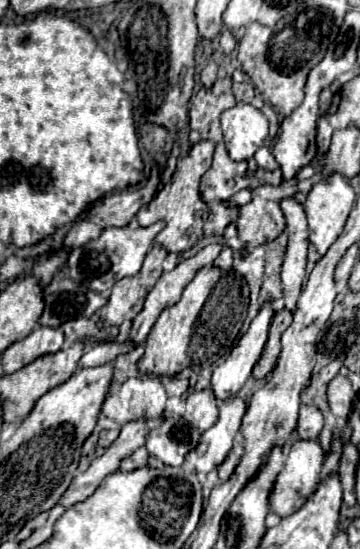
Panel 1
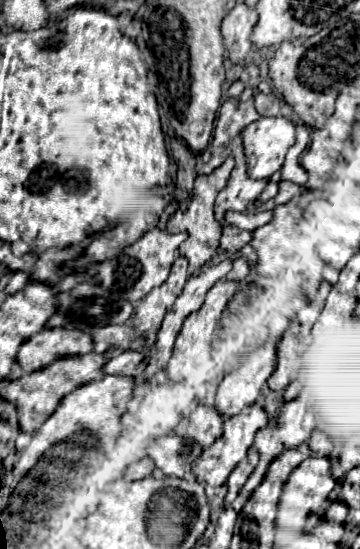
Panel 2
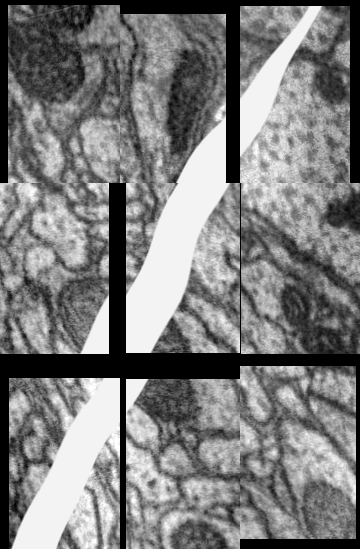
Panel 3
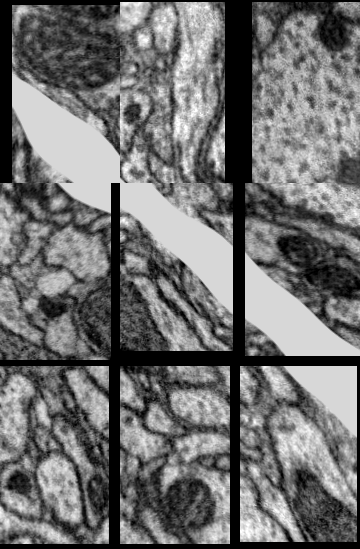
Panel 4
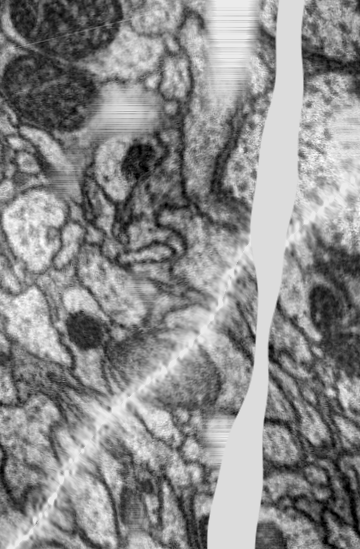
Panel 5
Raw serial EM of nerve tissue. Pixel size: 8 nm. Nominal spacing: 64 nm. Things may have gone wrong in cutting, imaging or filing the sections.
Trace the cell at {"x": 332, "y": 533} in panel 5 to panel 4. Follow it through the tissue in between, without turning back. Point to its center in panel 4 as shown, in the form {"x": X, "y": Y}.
{"x": 274, "y": 502}

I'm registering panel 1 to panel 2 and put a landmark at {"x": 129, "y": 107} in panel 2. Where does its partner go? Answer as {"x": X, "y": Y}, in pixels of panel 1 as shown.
{"x": 102, "y": 117}

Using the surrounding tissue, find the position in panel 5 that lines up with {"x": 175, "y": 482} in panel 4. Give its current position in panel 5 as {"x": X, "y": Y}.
{"x": 199, "y": 513}

